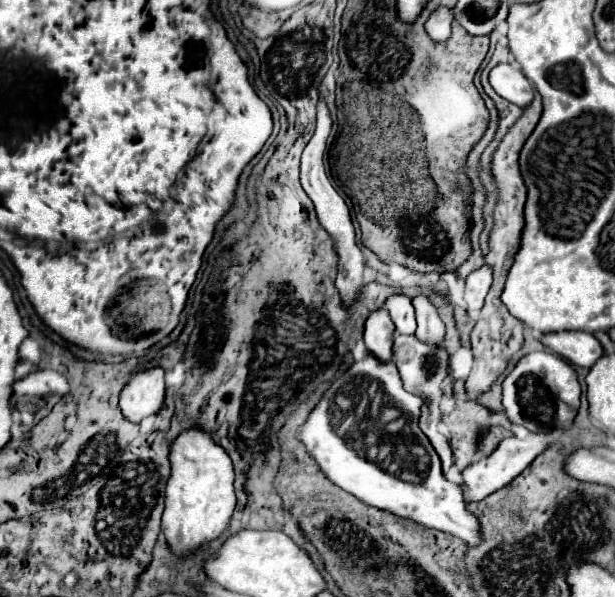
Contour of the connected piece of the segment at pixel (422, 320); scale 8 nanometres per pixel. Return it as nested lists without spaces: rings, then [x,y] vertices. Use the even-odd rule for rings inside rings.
[[[419,294],[413,298],[413,308],[417,316],[417,338],[433,346],[441,344],[445,336],[445,324],[441,322],[433,302],[425,294]]]

